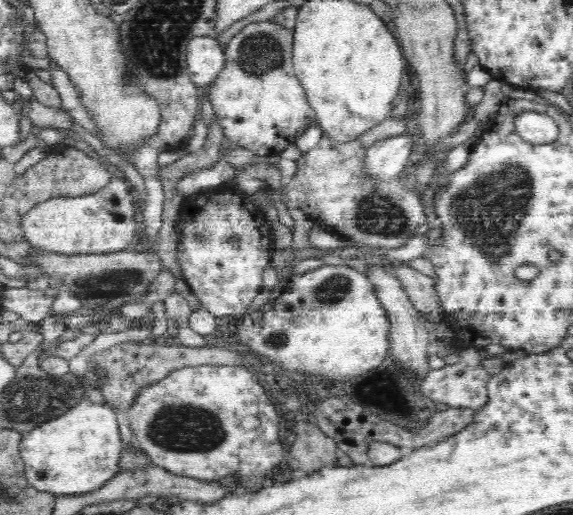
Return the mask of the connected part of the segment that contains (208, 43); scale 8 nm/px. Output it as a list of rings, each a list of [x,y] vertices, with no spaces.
[[[211,34],[194,37],[189,41],[186,63],[191,80],[201,91],[218,77],[226,58],[218,40]]]

